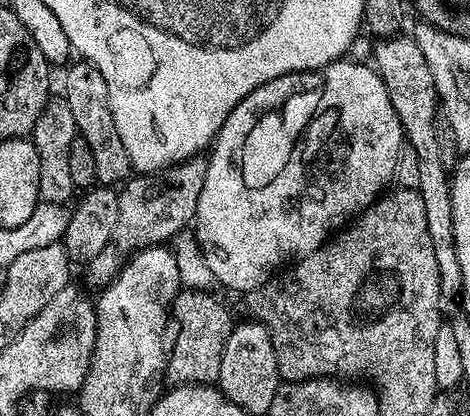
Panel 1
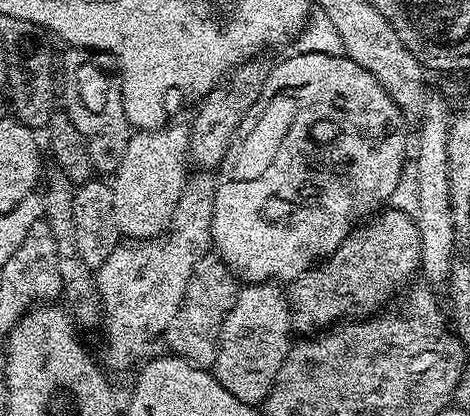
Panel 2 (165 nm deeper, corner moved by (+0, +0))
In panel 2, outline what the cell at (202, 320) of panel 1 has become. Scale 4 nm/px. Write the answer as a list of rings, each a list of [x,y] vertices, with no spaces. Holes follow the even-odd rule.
[[[210,250],[205,256],[198,258],[198,266],[194,266],[194,274],[186,286],[184,301],[180,303],[178,314],[174,314],[174,322],[170,322],[163,334],[163,343],[168,343],[167,351],[199,368],[215,369],[220,327],[222,322],[226,322],[226,314],[230,314],[234,306],[237,291],[236,277],[215,251]]]

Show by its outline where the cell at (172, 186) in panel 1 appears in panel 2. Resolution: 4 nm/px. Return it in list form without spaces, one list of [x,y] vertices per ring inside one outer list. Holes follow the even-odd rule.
[[[253,58],[244,61],[232,69],[207,96],[199,101],[200,109],[196,117],[190,120],[188,151],[190,160],[197,169],[216,170],[223,164],[246,114],[250,114],[250,106],[258,102],[262,89],[266,86],[266,78],[270,71],[270,64],[264,58]]]

